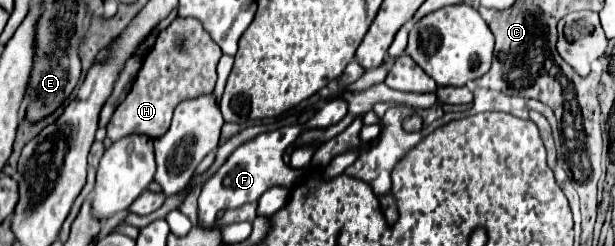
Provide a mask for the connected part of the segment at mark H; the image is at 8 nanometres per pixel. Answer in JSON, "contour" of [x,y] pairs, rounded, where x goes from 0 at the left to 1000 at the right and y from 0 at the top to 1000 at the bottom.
{"contour":[[[286,73],[270,122],[257,138],[254,179],[234,236],[215,366],[185,447],[185,472],[176,496],[176,561],[189,577],[211,545],[234,545],[241,561],[267,553],[267,537],[276,520],[280,455],[293,415],[332,390],[348,366],[351,260],[358,228],[361,203],[341,163],[322,81]]]}

